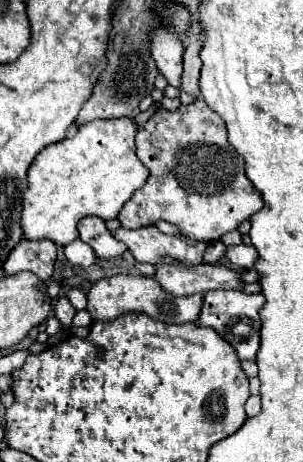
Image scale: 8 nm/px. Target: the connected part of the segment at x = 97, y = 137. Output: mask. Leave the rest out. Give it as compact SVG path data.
M131 118L121 120L93 120L79 126L73 138L65 138L53 146L47 146L37 154L33 166L29 166L27 190L23 194L21 228L25 240L51 240L57 246L67 246L77 240L77 222L85 216L99 216L103 220L117 218L123 204L147 182L147 168L135 156L135 132L137 124Z

